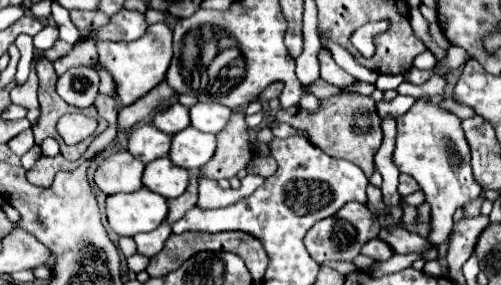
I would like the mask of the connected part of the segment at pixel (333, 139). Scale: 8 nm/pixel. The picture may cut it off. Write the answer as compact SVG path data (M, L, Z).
M344 93L322 101L322 109L316 113L308 113L298 107L280 109L274 121L290 123L296 129L306 129L310 133L310 141L330 157L346 159L358 165L366 173L366 177L374 173L374 155L382 145L382 129L380 117L376 117L376 103L370 97Z

